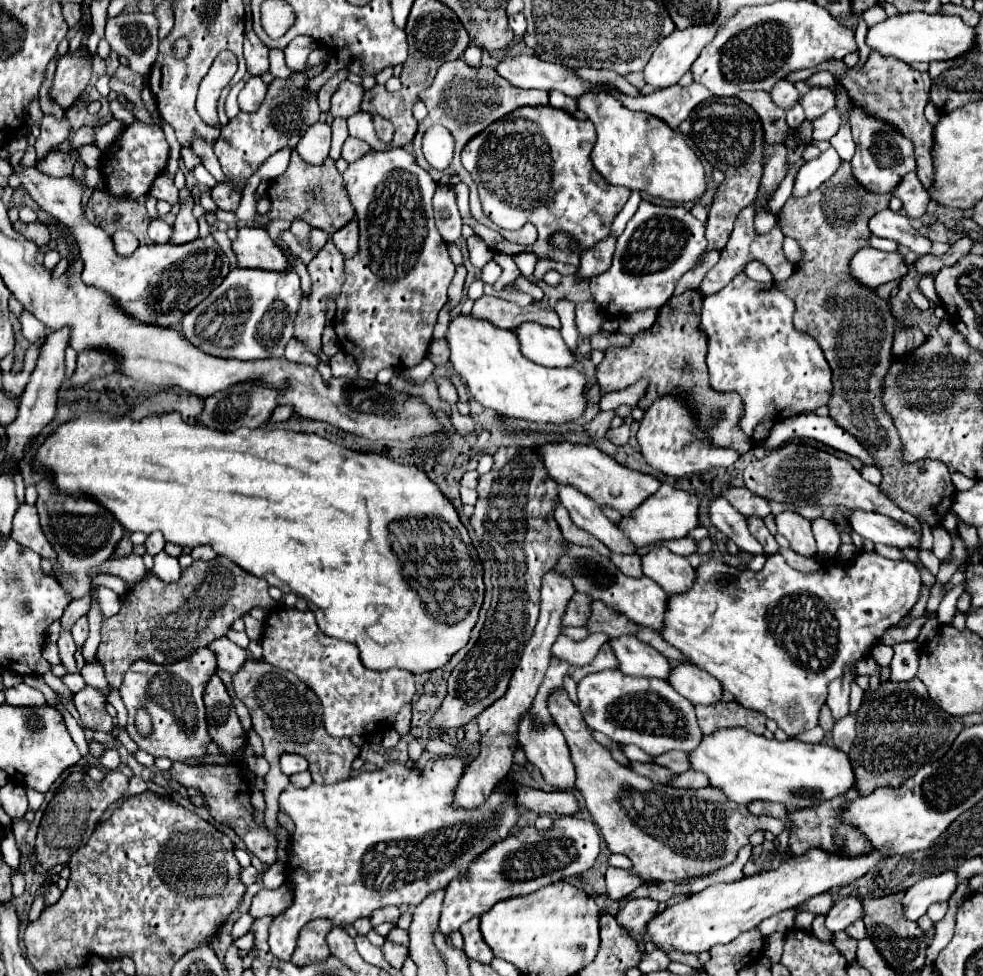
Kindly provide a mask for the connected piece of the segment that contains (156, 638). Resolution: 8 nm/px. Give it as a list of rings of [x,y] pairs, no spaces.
[[[228,557],[194,561],[182,571],[176,583],[166,583],[150,575],[136,585],[130,599],[132,601],[124,605],[118,615],[102,619],[102,643],[96,659],[104,663],[110,687],[120,687],[124,673],[138,659],[158,665],[176,663],[190,657],[196,649],[208,647],[214,639],[224,637],[234,619],[244,617],[252,607],[260,605],[272,609],[274,605],[268,595],[268,583],[236,567]]]

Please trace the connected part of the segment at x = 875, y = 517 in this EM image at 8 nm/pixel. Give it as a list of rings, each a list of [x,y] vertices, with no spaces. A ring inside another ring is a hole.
[[[850,511],[850,525],[854,531],[874,543],[882,543],[896,549],[916,549],[920,551],[922,535],[918,535],[912,527],[902,525],[900,521],[892,521],[892,517],[884,517],[880,513],[864,513]]]

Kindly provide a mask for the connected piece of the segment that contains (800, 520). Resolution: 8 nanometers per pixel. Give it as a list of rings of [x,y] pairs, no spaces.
[[[784,511],[776,515],[776,525],[778,525],[778,533],[782,533],[790,541],[790,547],[798,555],[804,555],[804,557],[816,555],[818,549],[816,549],[816,541],[808,519],[804,519],[800,513]]]

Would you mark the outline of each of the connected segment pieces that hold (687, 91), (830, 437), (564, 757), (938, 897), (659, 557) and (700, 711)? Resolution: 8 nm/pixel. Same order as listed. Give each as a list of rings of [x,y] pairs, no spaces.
[[[692,83],[688,87],[672,85],[666,89],[658,89],[650,95],[644,95],[644,97],[624,95],[622,91],[608,89],[604,85],[600,85],[600,91],[610,91],[614,97],[620,97],[624,107],[658,117],[664,123],[668,123],[672,129],[678,129],[678,125],[690,115],[690,111],[698,103],[702,103],[704,99],[710,97],[708,89],[704,89],[704,85],[698,85],[698,83]]]
[[[800,413],[796,417],[788,417],[788,421],[776,423],[768,439],[762,441],[758,447],[772,451],[792,437],[816,439],[836,451],[860,459],[864,465],[878,465],[878,461],[864,449],[864,445],[858,443],[848,431],[844,431],[832,417],[820,417],[816,413]]]
[[[526,713],[518,725],[518,741],[528,761],[540,769],[550,787],[574,789],[576,771],[562,731],[556,725],[548,725],[546,729],[536,727],[528,717],[530,713]]]
[[[946,871],[934,877],[924,877],[904,893],[902,913],[908,921],[918,921],[936,901],[948,901],[956,891],[956,873]]]
[[[656,547],[644,555],[642,569],[644,575],[654,579],[668,595],[686,593],[696,579],[696,569],[688,563],[688,559],[674,555],[664,547]]]
[[[718,701],[718,705],[696,705],[696,715],[704,735],[728,727],[744,727],[756,735],[762,735],[766,731],[766,717],[748,711],[738,703]]]

